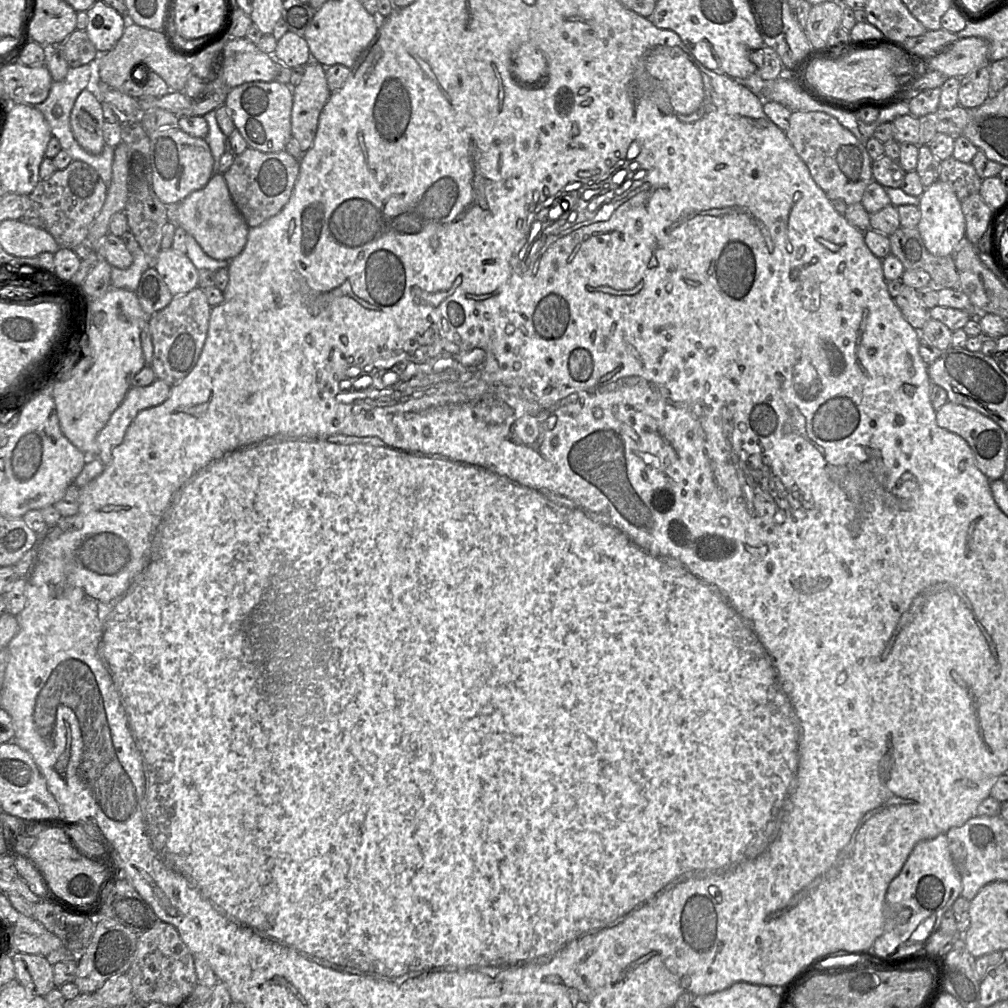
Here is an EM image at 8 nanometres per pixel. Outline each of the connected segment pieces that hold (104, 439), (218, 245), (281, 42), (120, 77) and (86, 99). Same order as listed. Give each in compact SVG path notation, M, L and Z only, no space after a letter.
M156 378L148 386L131 387L121 404L96 436L99 448L99 459L105 465L112 460L112 451L120 444L128 426L144 409L162 404L170 395L171 386Z
M214 173L205 187L190 193L177 205L175 224L192 235L209 257L230 261L244 249L249 226L233 202L223 174Z
M289 30L277 40L273 57L290 68L305 65L313 60L304 36Z
M137 24L125 27L122 36L110 51L101 54L93 62L95 66L95 78L102 82L103 87L119 89L127 79L134 77L133 70L138 64L145 64L150 70L157 73L169 86L170 91L183 91L187 80L193 74L191 60L174 54L168 47L164 36L160 31L151 30Z
M84 89L77 97L70 115L70 124L74 138L88 153L98 155L102 152L103 138L102 102L92 89Z

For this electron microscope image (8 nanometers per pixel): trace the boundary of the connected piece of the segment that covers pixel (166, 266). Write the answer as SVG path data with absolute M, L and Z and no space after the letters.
M173 248L160 251L155 269L173 297L186 294L198 287L199 270L186 254Z

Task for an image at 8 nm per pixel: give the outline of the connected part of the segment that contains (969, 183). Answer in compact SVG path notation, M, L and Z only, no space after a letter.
M953 156L940 162L939 180L948 183L960 201L979 193L982 183L971 163L958 161Z

